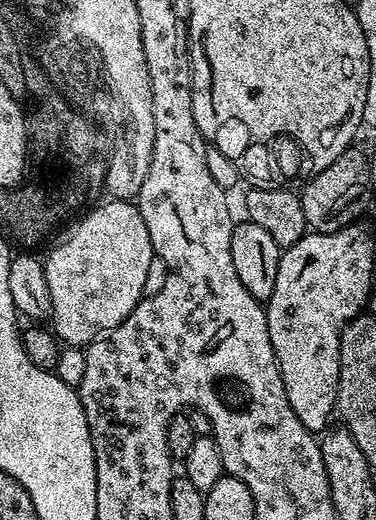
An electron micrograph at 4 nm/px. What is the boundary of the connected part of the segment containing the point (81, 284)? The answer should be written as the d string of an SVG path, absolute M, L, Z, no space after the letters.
M114 198L99 204L79 224L79 229L64 244L59 244L42 261L45 282L48 283L51 308L49 324L64 345L83 348L99 337L107 335L139 305L145 290L145 274L153 255L149 242L149 230L141 218L138 207L126 200Z

